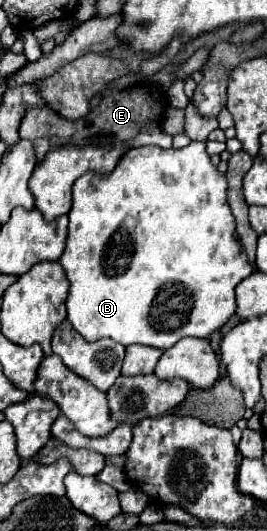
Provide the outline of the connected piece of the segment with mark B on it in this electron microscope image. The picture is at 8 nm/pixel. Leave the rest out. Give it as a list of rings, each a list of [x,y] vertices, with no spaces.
[[[191,141],[183,149],[161,149],[155,145],[129,149],[117,163],[117,167],[107,175],[85,173],[73,185],[73,205],[69,211],[69,235],[67,247],[59,259],[65,277],[69,279],[69,295],[67,295],[67,321],[71,327],[89,343],[97,339],[113,339],[121,345],[145,345],[157,347],[161,351],[173,347],[183,337],[209,337],[217,331],[233,313],[235,313],[235,287],[251,273],[251,265],[247,263],[247,255],[241,251],[241,243],[235,231],[235,219],[227,205],[227,181],[225,175],[217,171],[217,167],[209,161],[207,149],[203,141]]]

